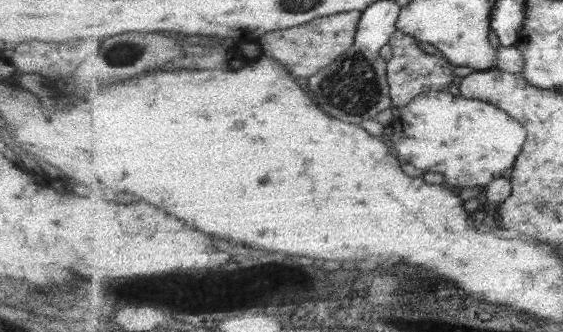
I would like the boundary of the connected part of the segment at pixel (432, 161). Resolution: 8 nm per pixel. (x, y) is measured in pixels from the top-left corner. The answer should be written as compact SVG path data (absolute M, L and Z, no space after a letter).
M446 90L426 91L409 105L394 106L393 123L391 124L390 144L393 145L392 148L398 157L405 157L403 161L409 161L417 169L443 173L447 183L460 188L487 187L493 179L503 177L503 173L507 169L514 167L515 161L528 139L528 131L524 124L519 123L496 104L487 103L481 99L467 99L461 95L451 95Z

